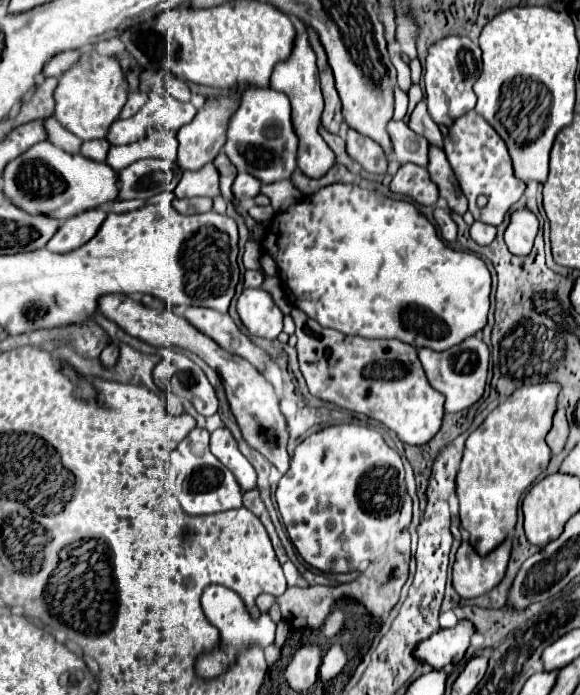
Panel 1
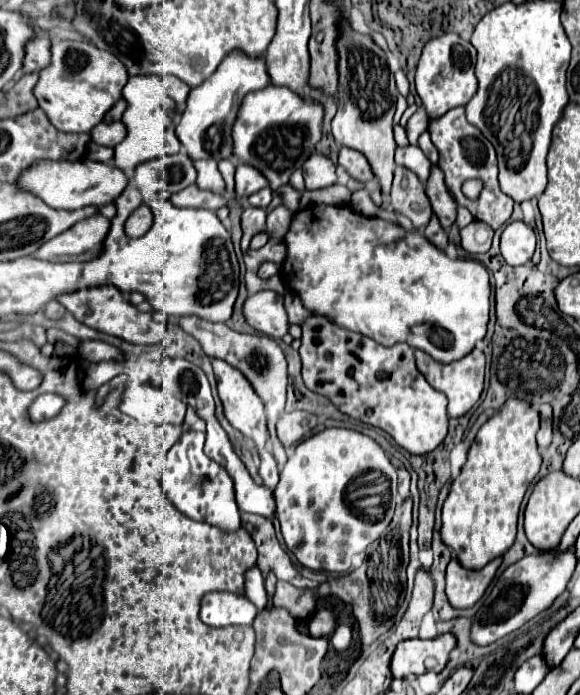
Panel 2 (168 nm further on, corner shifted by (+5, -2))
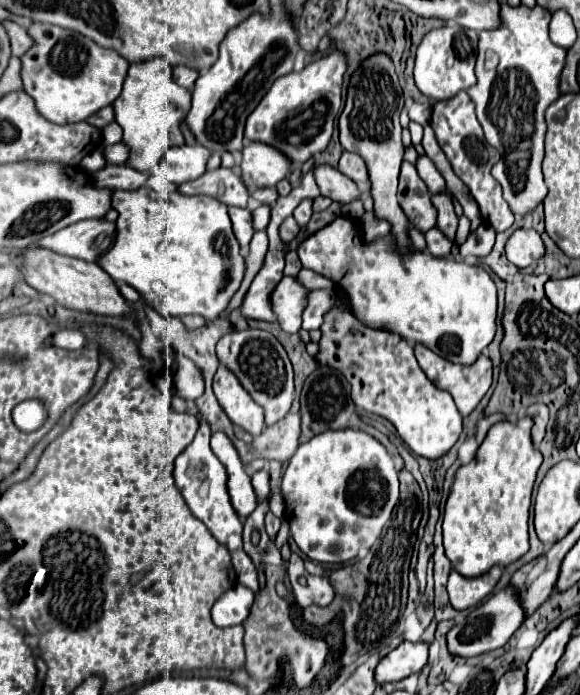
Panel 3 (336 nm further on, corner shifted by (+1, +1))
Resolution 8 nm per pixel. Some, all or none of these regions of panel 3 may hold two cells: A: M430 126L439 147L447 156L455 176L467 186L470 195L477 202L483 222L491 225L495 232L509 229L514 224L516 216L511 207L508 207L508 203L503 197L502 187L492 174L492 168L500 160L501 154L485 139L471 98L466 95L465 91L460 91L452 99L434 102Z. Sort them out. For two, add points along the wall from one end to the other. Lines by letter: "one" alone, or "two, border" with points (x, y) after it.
A: one

